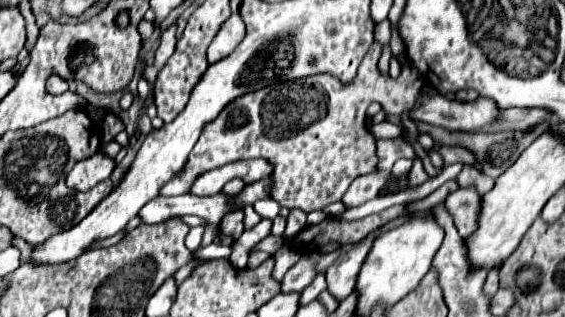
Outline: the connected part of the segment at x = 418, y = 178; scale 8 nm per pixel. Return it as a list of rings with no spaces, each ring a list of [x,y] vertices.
[[[415,159],[415,161],[413,161],[413,169],[409,171],[409,177],[407,177],[407,185],[409,185],[409,187],[417,187],[417,185],[421,185],[427,177],[429,177],[429,175],[425,173],[421,159],[419,159],[419,161]]]

